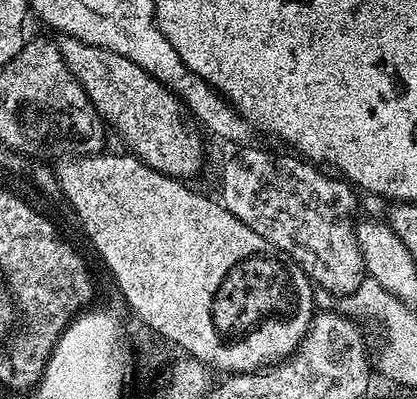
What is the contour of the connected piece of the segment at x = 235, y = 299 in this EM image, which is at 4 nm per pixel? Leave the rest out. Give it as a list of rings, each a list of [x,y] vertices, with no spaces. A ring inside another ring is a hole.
[[[111,154],[107,160],[83,160],[79,164],[68,165],[60,175],[63,179],[65,196],[68,199],[67,207],[76,212],[79,226],[84,227],[90,243],[96,247],[98,255],[104,259],[106,267],[112,271],[124,300],[133,308],[135,319],[147,324],[157,337],[165,336],[172,344],[181,348],[181,353],[187,354],[193,360],[201,360],[209,369],[221,368],[221,373],[235,374],[237,372],[259,372],[271,368],[273,364],[279,364],[287,356],[295,352],[302,338],[312,325],[314,307],[312,294],[314,285],[299,266],[292,261],[286,253],[280,252],[266,238],[254,234],[250,226],[246,226],[234,214],[230,214],[219,199],[211,200],[200,192],[195,192],[185,181],[160,173],[152,169],[132,154],[117,156]]]

